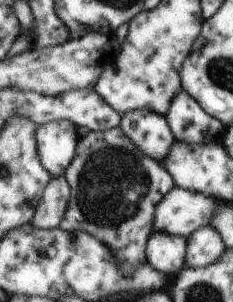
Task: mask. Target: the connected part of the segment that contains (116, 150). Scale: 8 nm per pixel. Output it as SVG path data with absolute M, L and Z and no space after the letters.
M115 127L107 130L101 131L86 131L86 135L83 136L83 140L79 140L77 146L77 154L74 156L73 162L70 164L70 167L66 170L66 175L64 176L67 179L67 182L70 186L70 194L69 196L69 206L67 206L67 212L65 212L65 216L63 217L63 222L59 224L59 227L63 232L89 232L91 236L97 237L99 236L99 240L103 241L103 244L109 244L111 246L111 250L123 260L123 266L127 264L127 270L133 272L135 268L139 268L139 266L143 266L147 264L147 254L146 247L149 242L150 235L153 234L154 231L154 215L157 214L157 207L161 205L162 200L165 198L167 194L177 184L175 184L174 178L171 176L170 172L167 172L167 169L160 163L159 161L153 160L153 158L148 157L146 154L141 153L141 149L128 137L122 130L122 128Z

